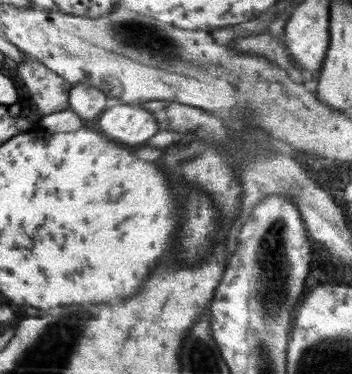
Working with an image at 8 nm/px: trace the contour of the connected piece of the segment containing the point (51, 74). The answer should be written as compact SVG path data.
M25 55L25 59L17 65L17 75L27 87L39 113L43 113L42 116L69 108L68 97L72 85L39 60Z

